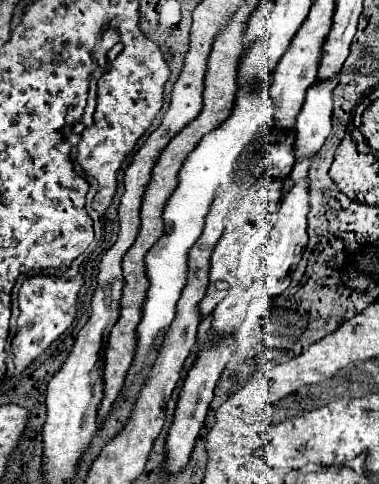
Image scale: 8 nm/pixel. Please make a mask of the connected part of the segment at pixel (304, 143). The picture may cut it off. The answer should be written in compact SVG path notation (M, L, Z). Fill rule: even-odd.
M316 79L306 89L306 103L296 119L296 159L312 157L318 153L326 137L330 135L332 121L332 91L338 85L334 79Z

